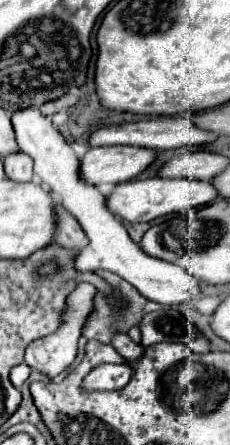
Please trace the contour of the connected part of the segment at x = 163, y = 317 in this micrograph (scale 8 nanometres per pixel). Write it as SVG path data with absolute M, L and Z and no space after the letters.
M176 308L144 314L138 326L142 332L144 348L158 344L158 342L182 342L196 354L204 354L212 350L210 342Z

